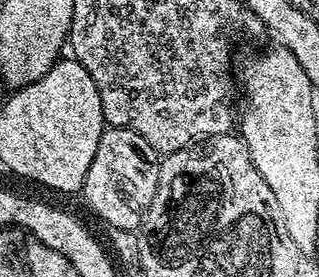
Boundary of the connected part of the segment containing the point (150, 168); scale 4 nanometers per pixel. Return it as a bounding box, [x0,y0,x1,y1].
[82,126,159,232]

